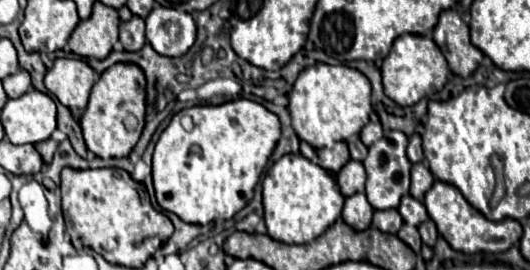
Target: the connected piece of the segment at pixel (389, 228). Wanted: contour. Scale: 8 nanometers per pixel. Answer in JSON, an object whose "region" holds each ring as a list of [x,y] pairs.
{"region":[[[385,209],[385,211],[375,211],[373,225],[385,233],[397,233],[403,225],[403,219],[397,209]]]}

